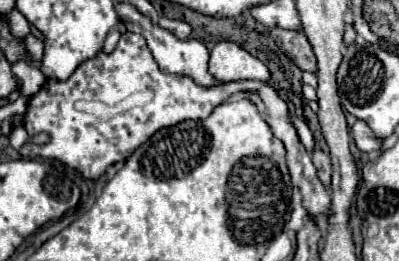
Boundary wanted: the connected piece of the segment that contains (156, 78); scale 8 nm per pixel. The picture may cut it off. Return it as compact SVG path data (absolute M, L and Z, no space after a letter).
M122 33L112 53L96 53L92 59L80 63L66 81L46 79L44 87L28 99L22 123L30 137L46 131L50 135L50 143L38 147L28 141L18 149L18 153L22 157L58 159L60 163L80 171L86 179L100 179L110 165L128 159L156 131L172 127L180 121L204 119L212 113L212 109L216 109L216 105L246 93L256 93L262 101L272 133L286 147L292 187L296 187L302 195L302 207L316 221L316 225L320 225L332 213L332 199L316 177L312 157L296 137L292 115L278 91L264 81L232 81L202 87L188 75L166 75L158 69L144 37L136 33Z

